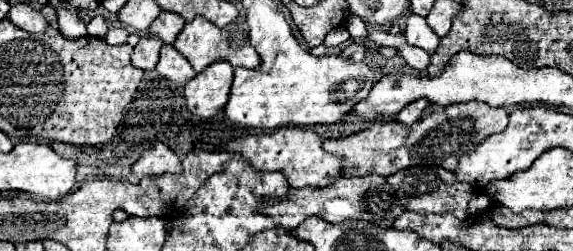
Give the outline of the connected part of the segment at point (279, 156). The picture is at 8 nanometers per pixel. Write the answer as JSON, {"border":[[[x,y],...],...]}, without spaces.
{"border":[[[282,127],[272,133],[262,133],[262,135],[248,135],[240,137],[220,149],[228,151],[240,151],[242,157],[252,163],[258,171],[280,171],[284,173],[286,181],[294,189],[302,187],[324,187],[336,179],[336,175],[342,175],[340,171],[340,159],[336,155],[328,155],[322,149],[322,139],[308,129],[300,127]]]}

